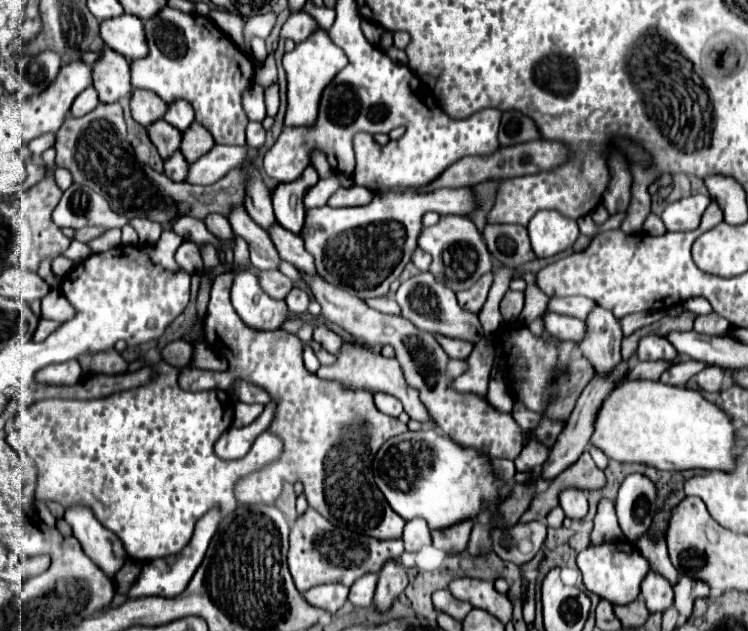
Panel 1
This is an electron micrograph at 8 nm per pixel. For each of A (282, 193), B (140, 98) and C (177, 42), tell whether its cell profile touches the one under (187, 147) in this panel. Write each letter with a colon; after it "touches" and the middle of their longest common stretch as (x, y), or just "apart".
A: apart
B: apart
C: touches (206, 130)

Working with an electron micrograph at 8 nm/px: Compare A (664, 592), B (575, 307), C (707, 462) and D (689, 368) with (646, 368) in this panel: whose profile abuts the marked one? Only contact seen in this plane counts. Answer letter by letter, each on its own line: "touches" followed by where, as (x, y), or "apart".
A: apart
B: apart
C: touches (642, 378)
D: touches (671, 366)

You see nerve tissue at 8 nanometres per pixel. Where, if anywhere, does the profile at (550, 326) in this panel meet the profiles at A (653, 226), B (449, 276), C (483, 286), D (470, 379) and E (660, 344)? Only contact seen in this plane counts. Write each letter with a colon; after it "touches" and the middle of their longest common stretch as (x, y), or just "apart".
A: apart
B: apart
C: apart
D: apart
E: apart

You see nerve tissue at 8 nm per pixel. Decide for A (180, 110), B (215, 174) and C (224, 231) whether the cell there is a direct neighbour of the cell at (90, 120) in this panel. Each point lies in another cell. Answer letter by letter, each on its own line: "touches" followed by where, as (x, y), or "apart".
A: apart
B: touches (210, 183)
C: touches (214, 212)

